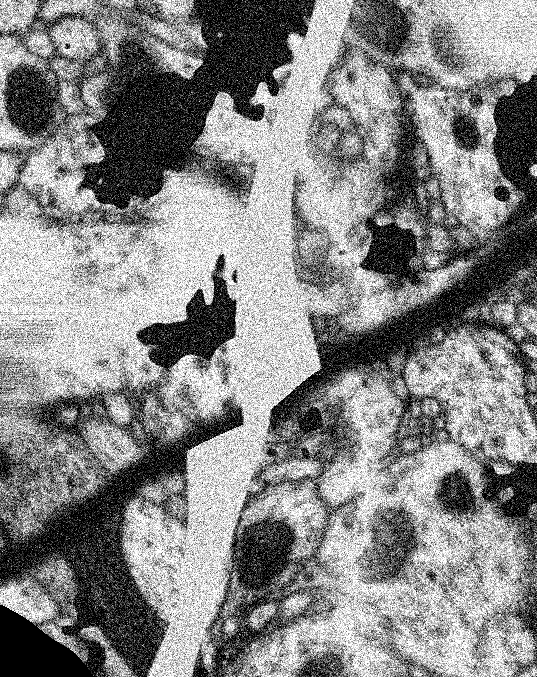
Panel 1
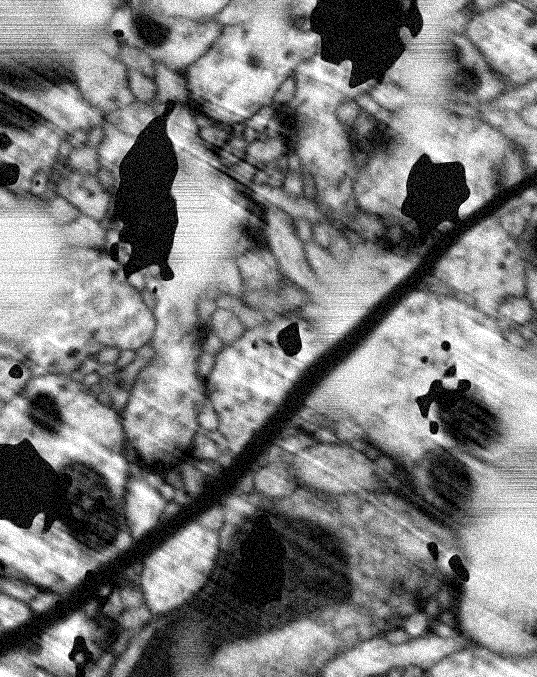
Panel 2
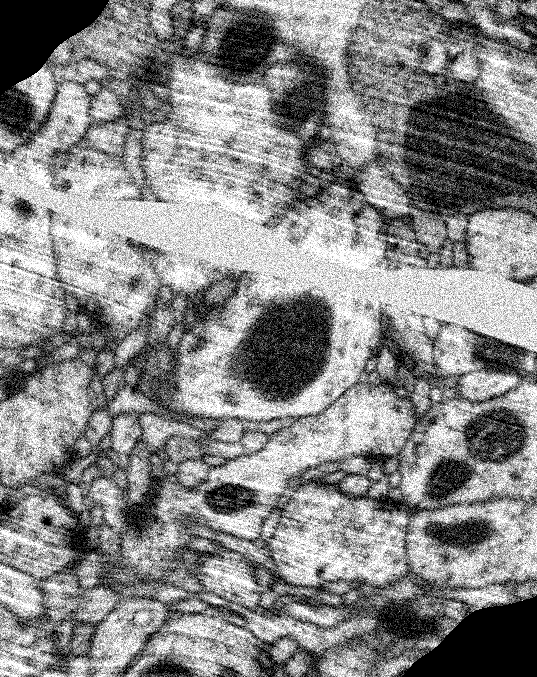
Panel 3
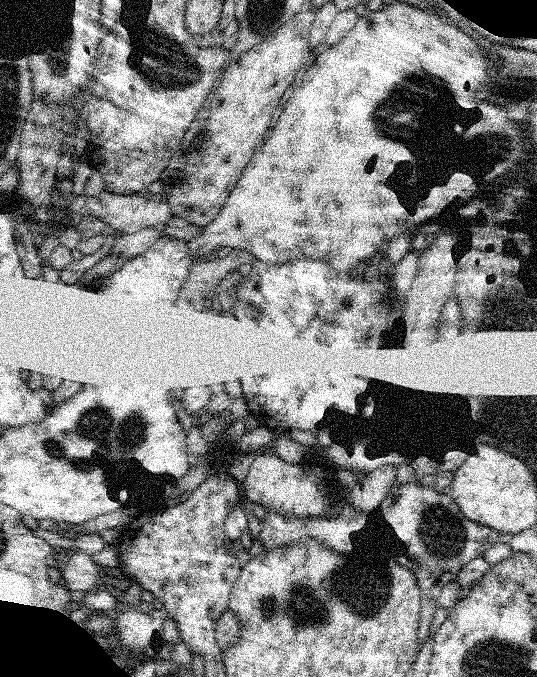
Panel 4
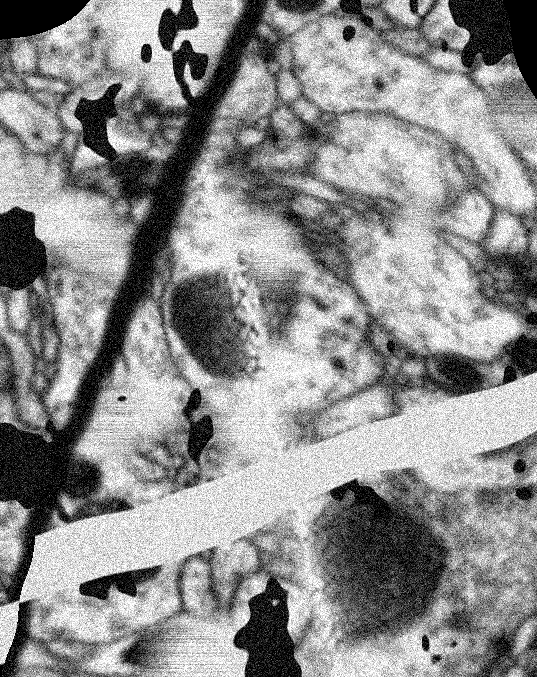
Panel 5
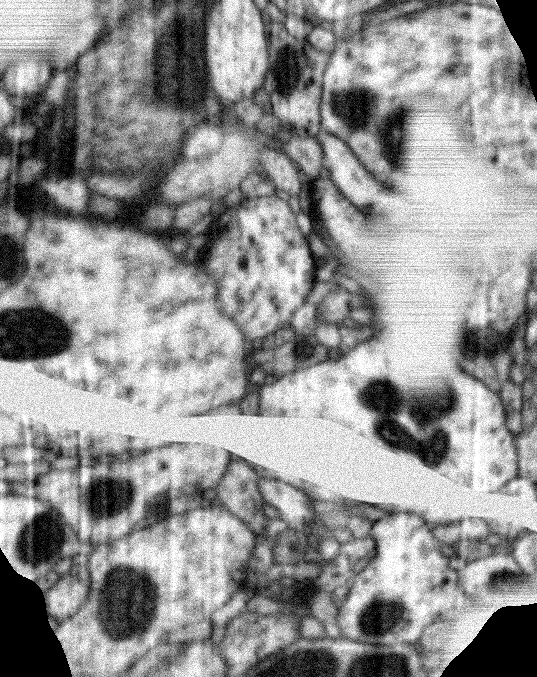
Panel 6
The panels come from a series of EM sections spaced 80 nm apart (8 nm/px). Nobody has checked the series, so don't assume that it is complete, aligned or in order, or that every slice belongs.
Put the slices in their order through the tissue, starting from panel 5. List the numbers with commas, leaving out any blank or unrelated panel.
5, 3, 2, 1, 4, 6

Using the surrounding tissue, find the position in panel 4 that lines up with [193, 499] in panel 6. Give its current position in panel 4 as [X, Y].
[175, 174]

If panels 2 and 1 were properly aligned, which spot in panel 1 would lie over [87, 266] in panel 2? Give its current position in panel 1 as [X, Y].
[483, 341]

